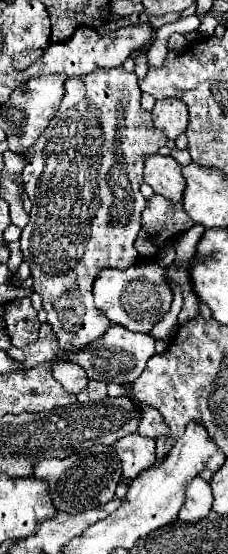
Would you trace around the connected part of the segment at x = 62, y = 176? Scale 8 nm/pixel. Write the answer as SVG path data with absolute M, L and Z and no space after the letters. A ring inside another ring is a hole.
M123 66L93 70L93 74L85 74L85 78L69 78L65 90L57 114L35 146L25 152L27 164L21 178L33 208L29 212L31 220L21 232L21 252L31 266L33 290L43 300L47 324L53 328L59 348L77 352L103 336L111 326L109 318L95 308L91 286L99 270L127 268L137 262L133 242L141 230L141 212L147 204L139 192L143 182L143 160L165 146L169 138L153 126L151 112L141 108L137 76Z

